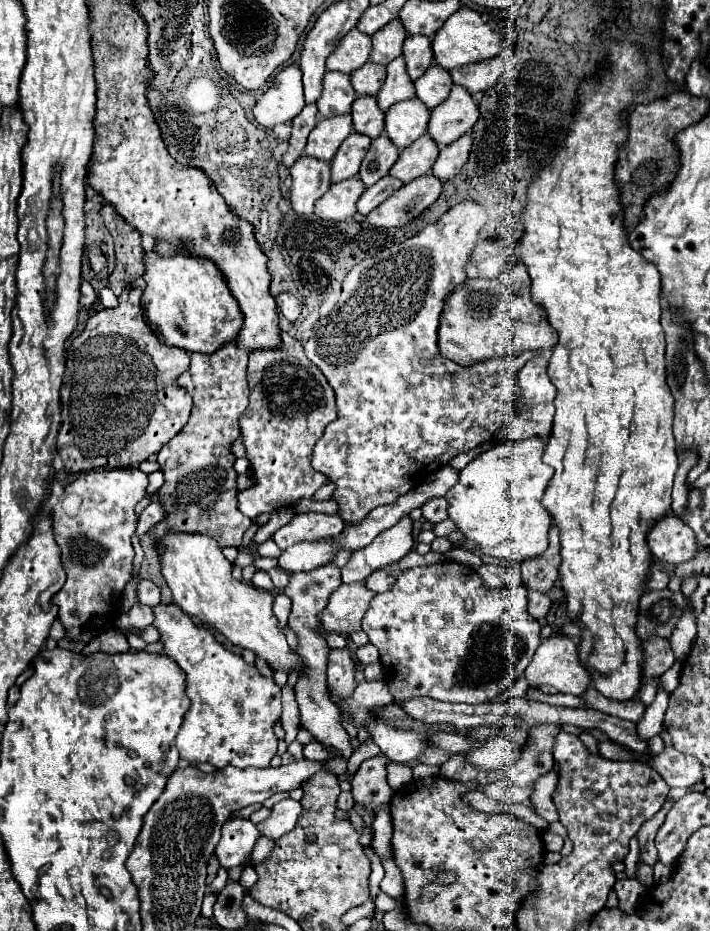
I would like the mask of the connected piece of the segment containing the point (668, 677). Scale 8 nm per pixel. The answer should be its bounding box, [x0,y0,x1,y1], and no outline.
[660,663,680,693]

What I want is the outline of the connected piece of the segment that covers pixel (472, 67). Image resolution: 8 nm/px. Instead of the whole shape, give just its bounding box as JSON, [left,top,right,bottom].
[452,57,502,93]

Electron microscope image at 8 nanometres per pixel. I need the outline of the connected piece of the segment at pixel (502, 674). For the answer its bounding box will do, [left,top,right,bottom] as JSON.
[362,561,540,703]

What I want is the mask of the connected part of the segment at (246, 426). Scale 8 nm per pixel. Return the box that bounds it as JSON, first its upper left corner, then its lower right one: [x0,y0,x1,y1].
[238,333,336,517]

